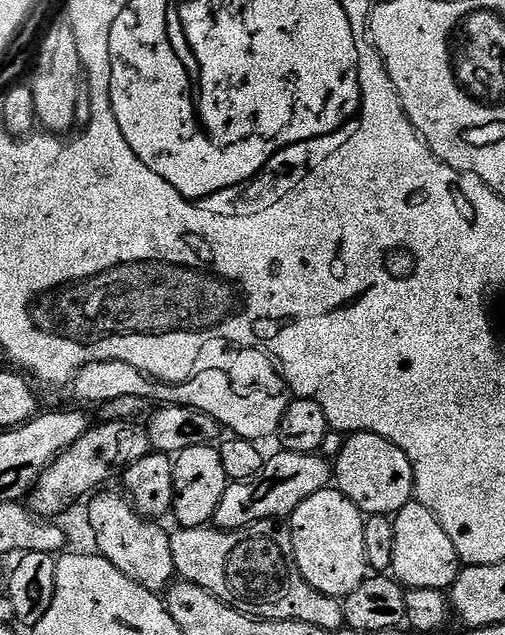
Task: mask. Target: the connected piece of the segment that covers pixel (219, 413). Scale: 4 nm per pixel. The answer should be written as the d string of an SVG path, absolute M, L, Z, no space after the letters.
M256 353L249 354L245 362L240 362L240 366L235 366L228 374L221 370L208 371L182 382L156 381L123 360L91 361L79 369L71 388L79 400L96 405L131 396L148 399L160 406L188 406L209 415L222 426L228 426L234 436L262 441L278 434L291 397L286 380L276 369L276 362L256 357Z

